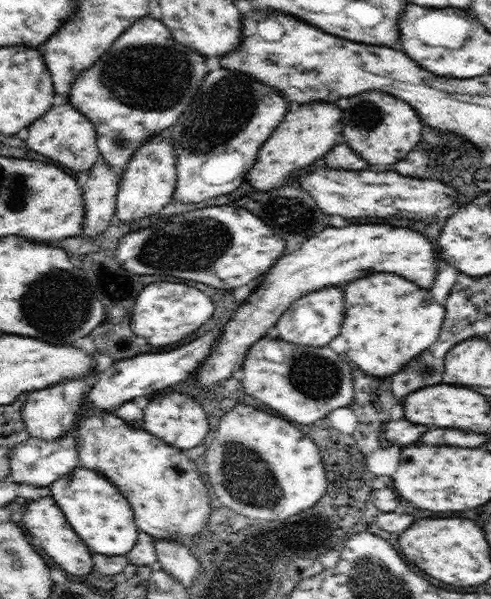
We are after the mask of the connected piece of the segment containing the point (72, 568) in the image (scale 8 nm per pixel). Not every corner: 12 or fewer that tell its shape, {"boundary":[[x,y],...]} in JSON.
{"boundary":[[51,494],[21,502],[22,526],[71,575],[89,575],[91,551]]}

